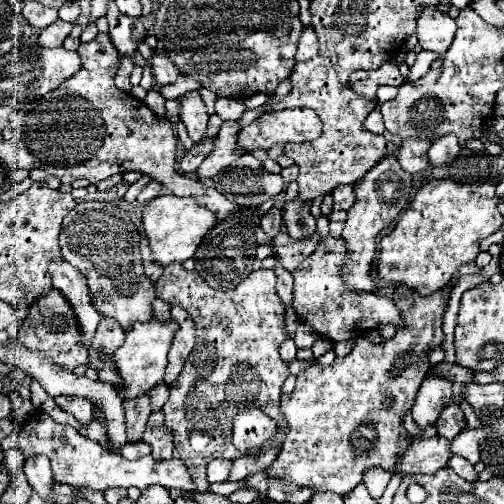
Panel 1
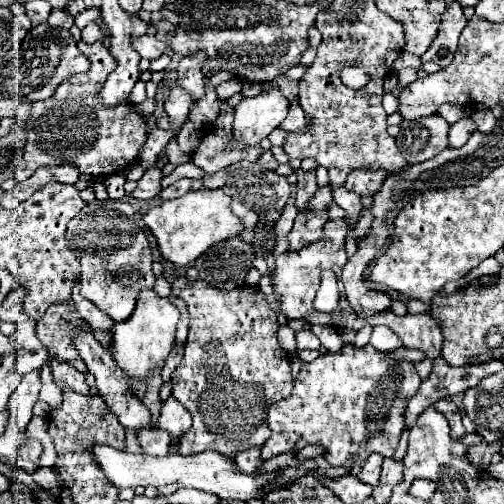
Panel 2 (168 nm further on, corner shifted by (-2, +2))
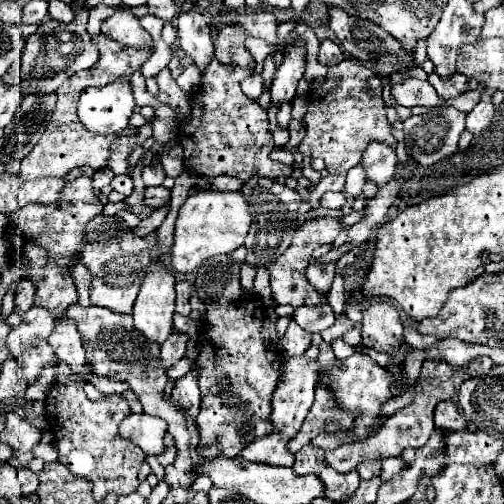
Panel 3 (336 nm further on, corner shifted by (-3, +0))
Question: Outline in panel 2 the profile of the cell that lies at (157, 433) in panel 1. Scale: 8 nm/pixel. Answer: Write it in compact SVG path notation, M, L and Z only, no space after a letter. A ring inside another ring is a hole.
M169 397L163 403L161 415L157 419L157 427L169 431L171 439L179 439L183 433L187 433L191 423L193 423L193 419L191 419L189 411L175 397Z

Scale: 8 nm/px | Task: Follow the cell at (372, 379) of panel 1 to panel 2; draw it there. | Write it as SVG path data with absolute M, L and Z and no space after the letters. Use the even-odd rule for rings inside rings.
M343 345L339 351L325 355L319 355L315 361L305 363L305 367L295 375L293 379L295 387L291 397L285 401L277 401L269 407L269 429L271 431L289 431L299 433L297 449L303 449L305 445L323 445L325 447L325 459L331 465L343 465L345 461L353 459L355 465L351 469L351 475L357 475L361 469L361 461L367 459L371 453L379 453L383 457L391 457L399 445L399 437L403 431L403 413L407 401L417 393L421 379L409 361L395 361L387 357L387 353L377 351L371 345L365 345L361 349L353 345Z

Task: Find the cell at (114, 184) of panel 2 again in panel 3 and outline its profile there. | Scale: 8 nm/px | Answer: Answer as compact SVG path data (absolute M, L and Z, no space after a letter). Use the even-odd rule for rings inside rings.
M120 175L120 177L114 177L114 179L112 179L112 189L128 197L128 195L132 193L132 179L130 179L128 175Z

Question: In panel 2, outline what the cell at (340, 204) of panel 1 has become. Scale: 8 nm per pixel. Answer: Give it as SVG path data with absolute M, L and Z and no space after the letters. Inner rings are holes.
M355 169L355 171L349 173L345 187L359 193L361 197L375 195L381 189L383 181L387 179L387 173L389 171L385 171L385 169L375 169L375 171L371 171L371 169Z

